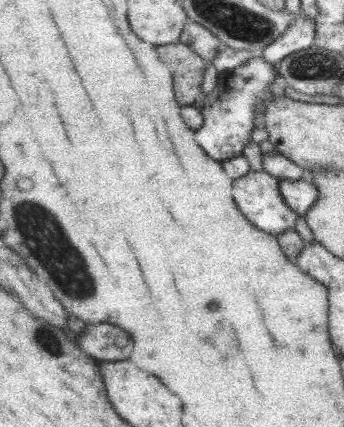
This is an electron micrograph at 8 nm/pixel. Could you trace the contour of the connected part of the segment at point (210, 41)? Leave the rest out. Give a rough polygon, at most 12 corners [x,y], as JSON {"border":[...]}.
{"border":[[187,20],[179,42],[210,63],[224,44],[197,22]]}

